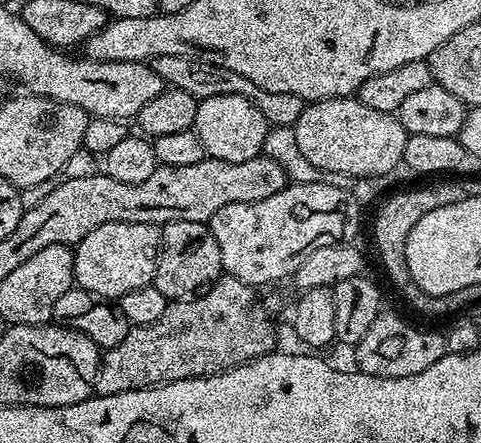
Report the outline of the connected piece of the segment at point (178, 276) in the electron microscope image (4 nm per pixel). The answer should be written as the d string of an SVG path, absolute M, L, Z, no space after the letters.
M176 220L161 227L158 263L152 284L164 292L167 300L185 300L197 295L223 274L220 244L216 244L216 236L212 236L207 223Z

